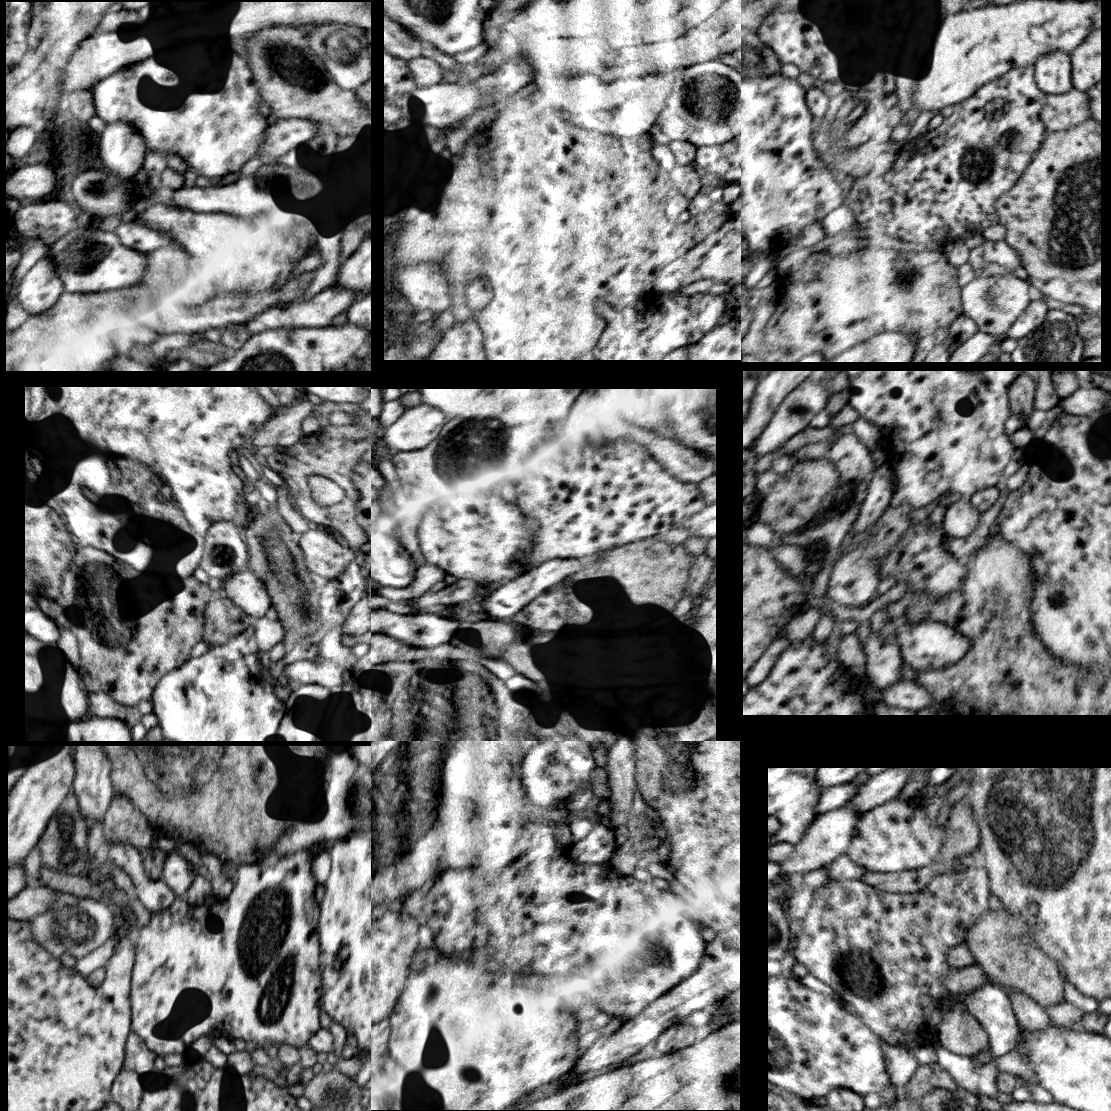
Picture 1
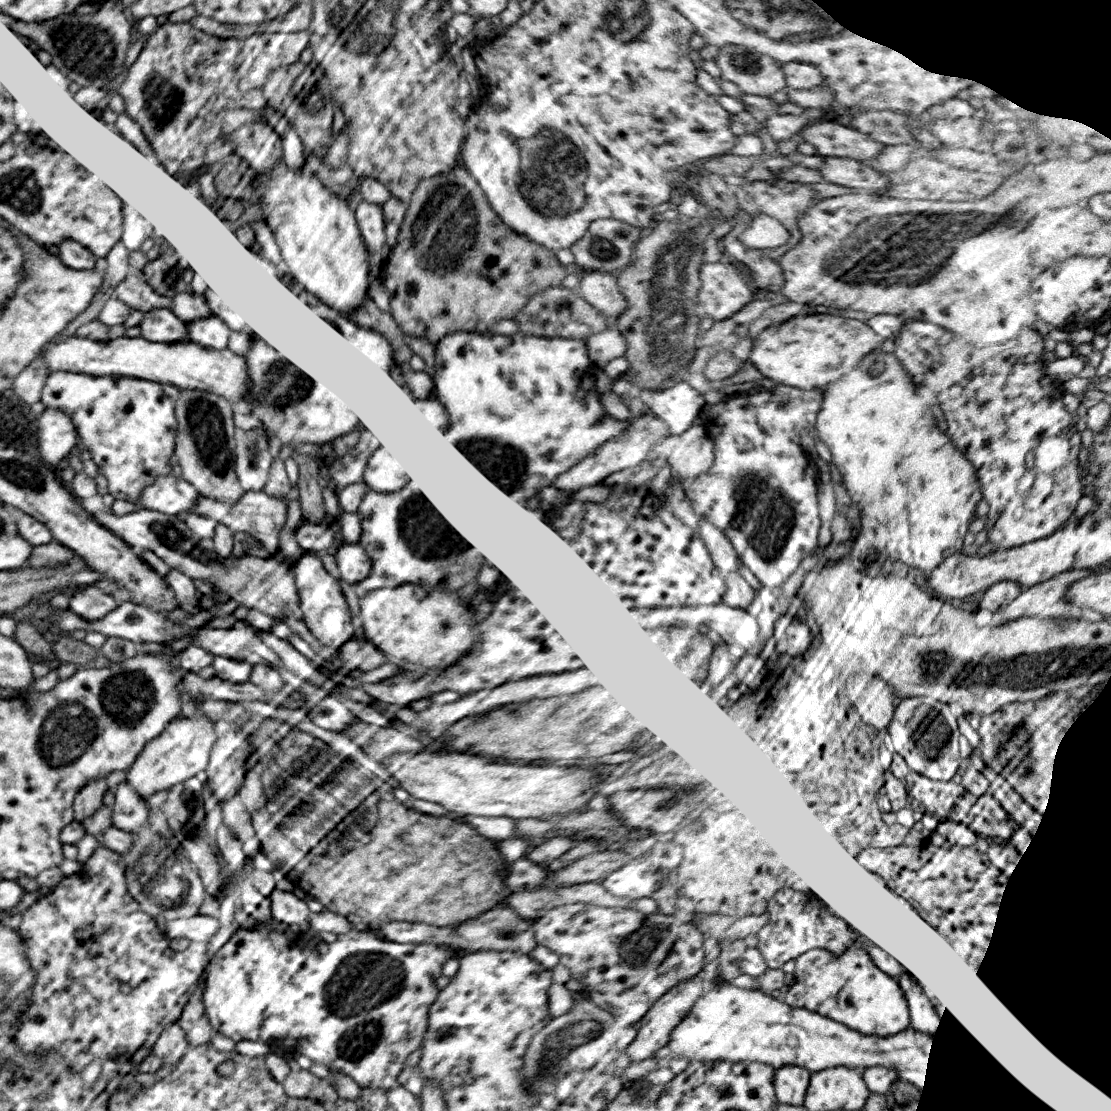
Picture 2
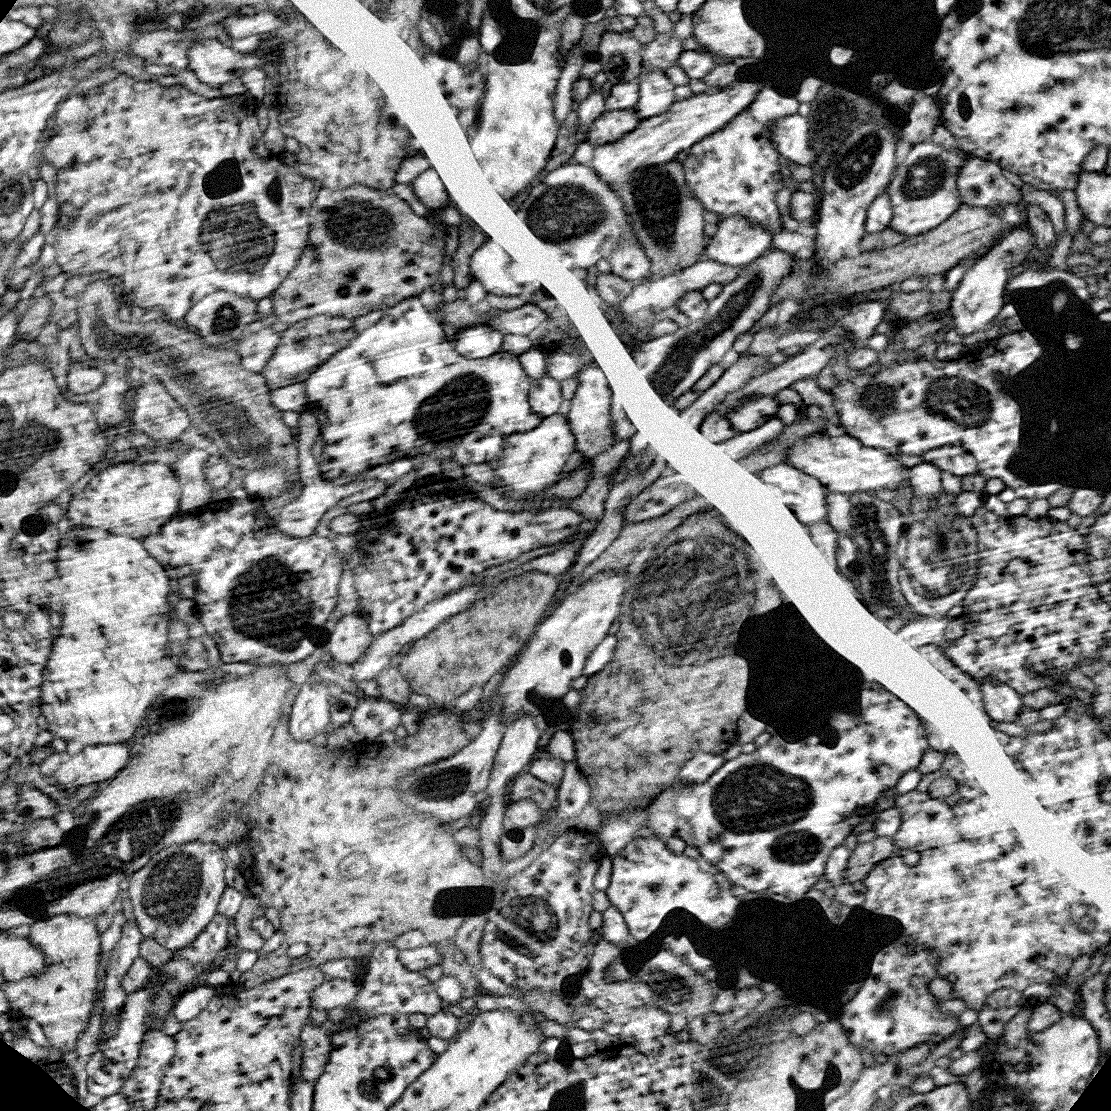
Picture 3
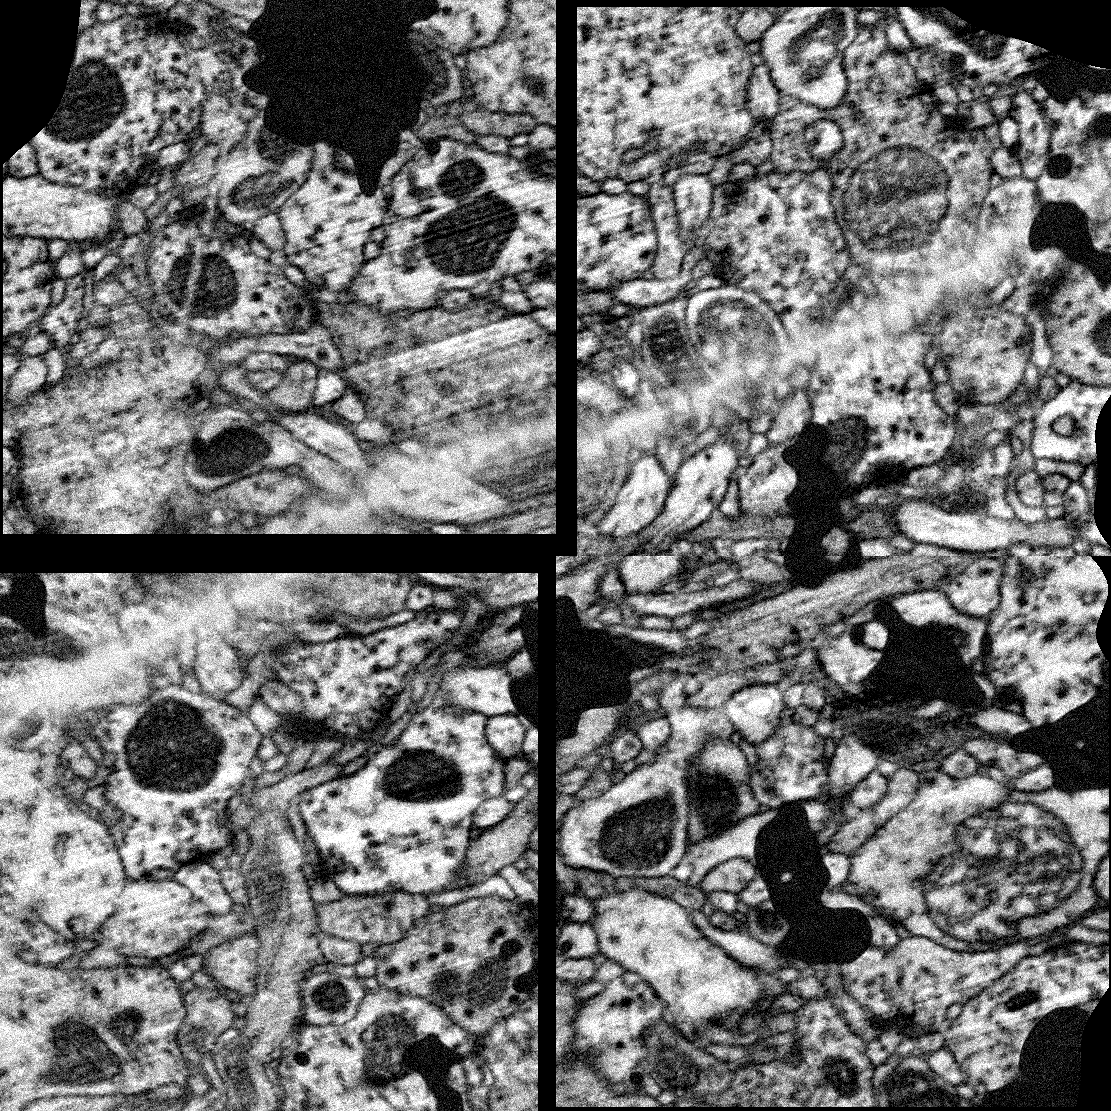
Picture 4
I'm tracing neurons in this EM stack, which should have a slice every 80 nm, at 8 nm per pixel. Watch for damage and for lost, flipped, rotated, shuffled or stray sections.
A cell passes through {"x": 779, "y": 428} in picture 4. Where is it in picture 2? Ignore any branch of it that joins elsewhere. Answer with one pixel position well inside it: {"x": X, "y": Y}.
{"x": 89, "y": 797}

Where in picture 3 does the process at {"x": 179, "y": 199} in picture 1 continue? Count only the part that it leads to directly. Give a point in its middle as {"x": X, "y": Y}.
{"x": 665, "y": 367}

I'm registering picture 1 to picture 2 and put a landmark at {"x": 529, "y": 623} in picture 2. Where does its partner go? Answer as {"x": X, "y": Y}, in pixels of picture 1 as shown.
{"x": 546, "y": 517}

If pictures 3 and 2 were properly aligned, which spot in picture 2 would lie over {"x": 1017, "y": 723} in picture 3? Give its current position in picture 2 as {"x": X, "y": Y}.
{"x": 169, "y": 1059}

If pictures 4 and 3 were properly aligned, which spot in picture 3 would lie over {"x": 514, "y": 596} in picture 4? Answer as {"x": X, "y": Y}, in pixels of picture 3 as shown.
{"x": 626, "y": 505}

